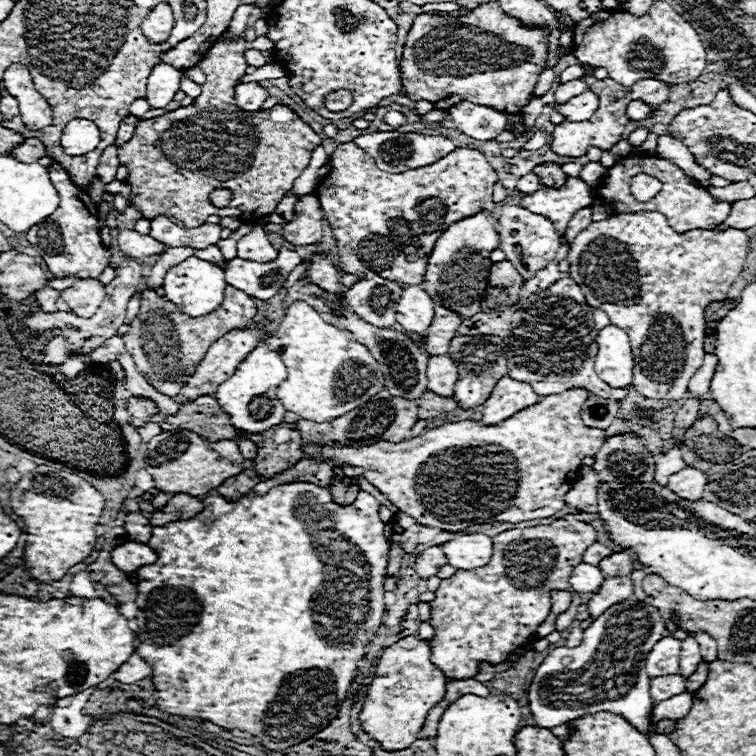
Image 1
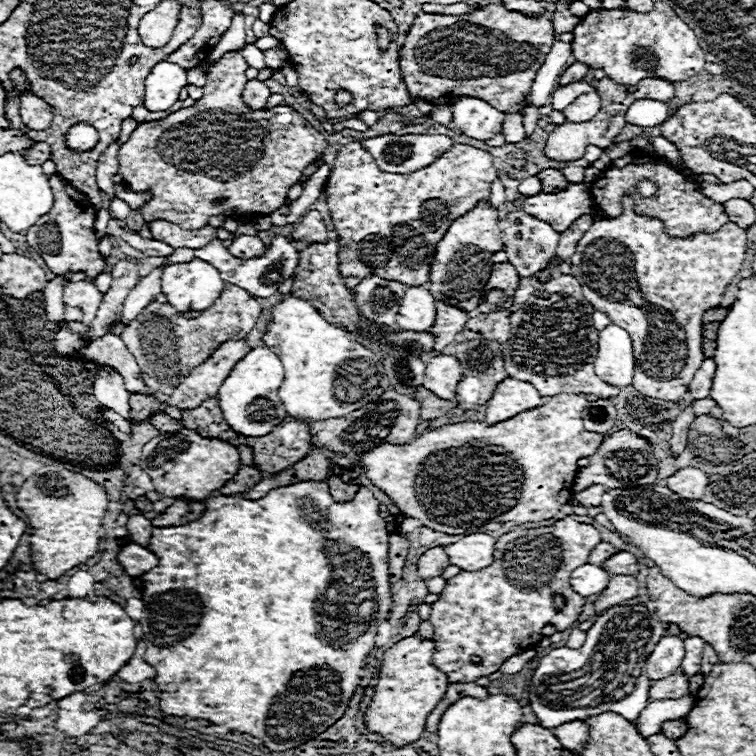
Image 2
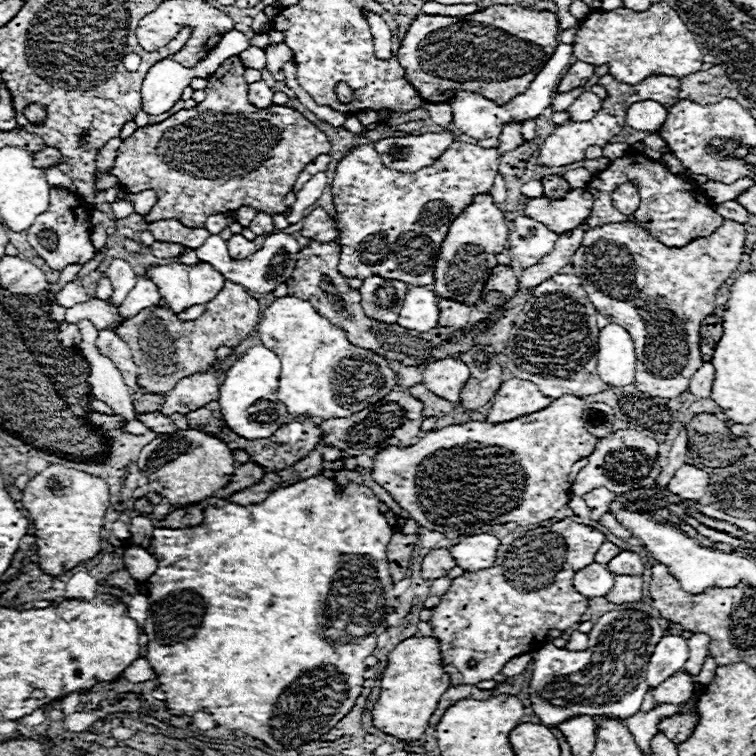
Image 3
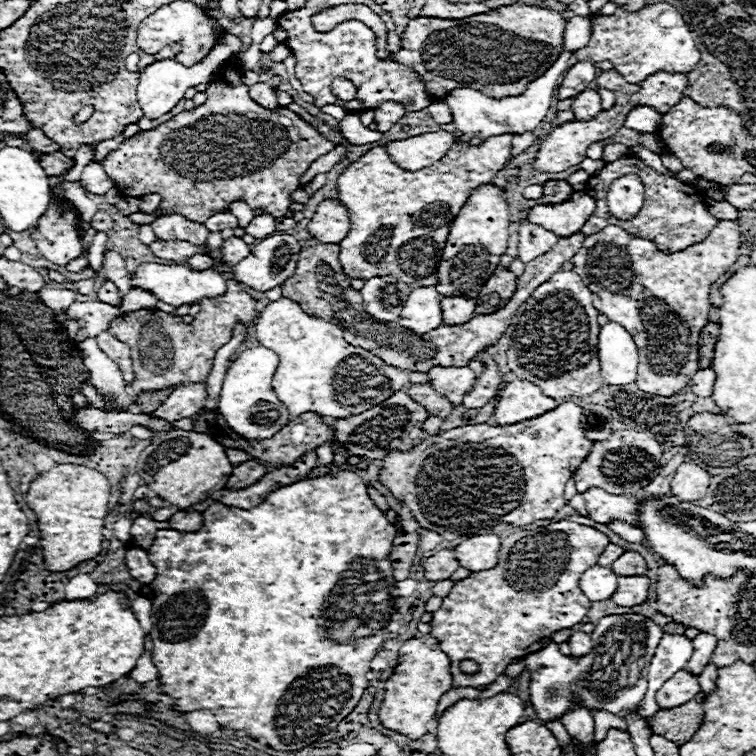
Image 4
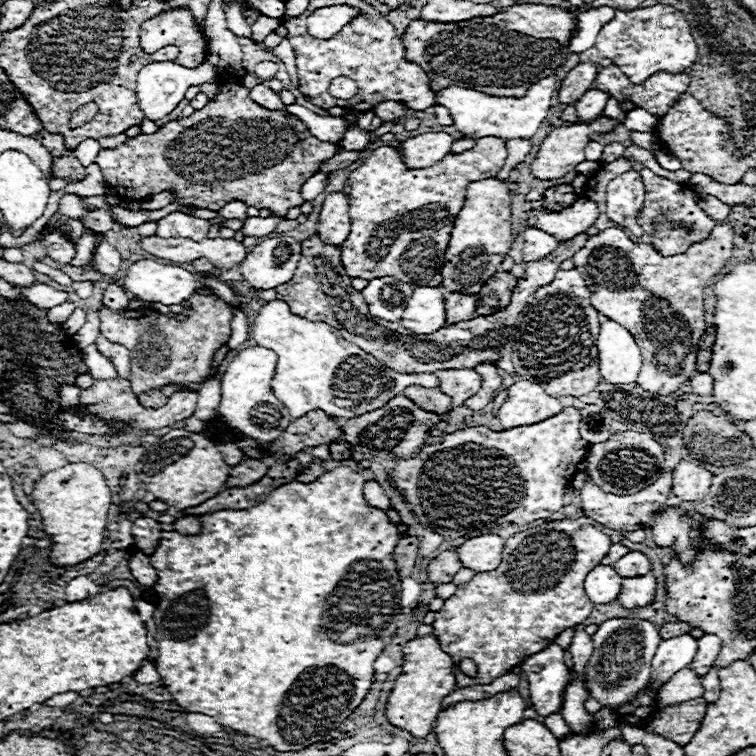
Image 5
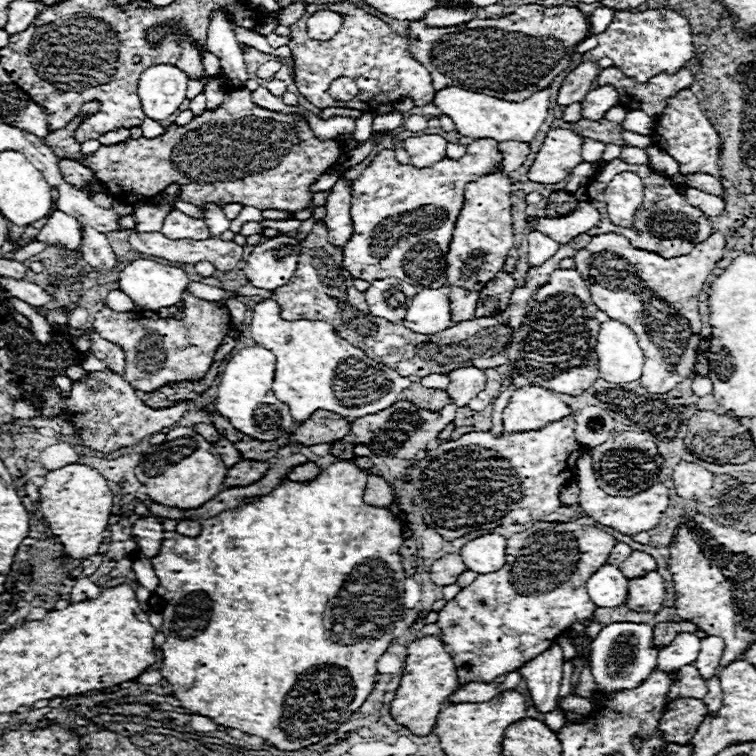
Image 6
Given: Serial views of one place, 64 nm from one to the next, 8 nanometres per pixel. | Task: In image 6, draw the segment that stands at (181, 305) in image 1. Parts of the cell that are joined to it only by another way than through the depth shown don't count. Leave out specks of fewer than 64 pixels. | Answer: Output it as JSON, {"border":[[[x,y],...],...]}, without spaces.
{"border":[[[134,260],[134,262],[130,262],[120,272],[120,278],[118,278],[118,288],[122,292],[126,292],[138,308],[154,310],[154,312],[162,306],[178,304],[178,300],[182,300],[182,292],[188,290],[188,284],[190,284],[190,278],[182,268],[164,266],[164,264],[158,264],[158,262],[152,262],[152,260]]]}

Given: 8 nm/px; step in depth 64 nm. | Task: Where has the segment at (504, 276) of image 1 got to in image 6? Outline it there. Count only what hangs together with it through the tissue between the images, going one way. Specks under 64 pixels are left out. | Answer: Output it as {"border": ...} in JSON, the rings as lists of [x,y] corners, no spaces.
{"border":[[[500,272],[496,274],[496,278],[492,278],[492,282],[488,282],[488,286],[484,286],[484,290],[480,290],[480,298],[496,300],[498,310],[502,312],[510,304],[510,294],[514,288],[516,288],[516,280],[508,272]]]}

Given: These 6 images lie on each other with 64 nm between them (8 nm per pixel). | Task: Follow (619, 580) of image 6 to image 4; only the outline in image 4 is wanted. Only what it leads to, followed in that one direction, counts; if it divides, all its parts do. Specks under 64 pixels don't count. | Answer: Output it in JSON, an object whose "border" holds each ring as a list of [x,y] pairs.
{"border":[[[596,564],[596,566],[588,568],[588,570],[580,576],[578,586],[580,586],[580,590],[582,590],[592,602],[596,602],[596,600],[608,600],[608,598],[616,592],[616,586],[618,586],[616,578],[618,578],[618,576],[616,576],[610,568]]]}

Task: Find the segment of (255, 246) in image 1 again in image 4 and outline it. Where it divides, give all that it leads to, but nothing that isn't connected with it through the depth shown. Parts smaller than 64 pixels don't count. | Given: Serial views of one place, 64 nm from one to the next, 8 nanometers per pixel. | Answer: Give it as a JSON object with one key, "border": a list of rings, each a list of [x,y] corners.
{"border":[[[232,236],[232,238],[224,240],[222,252],[224,252],[226,264],[228,264],[228,266],[234,266],[236,262],[240,262],[240,258],[246,258],[246,256],[250,254],[250,246],[248,246],[242,238]]]}

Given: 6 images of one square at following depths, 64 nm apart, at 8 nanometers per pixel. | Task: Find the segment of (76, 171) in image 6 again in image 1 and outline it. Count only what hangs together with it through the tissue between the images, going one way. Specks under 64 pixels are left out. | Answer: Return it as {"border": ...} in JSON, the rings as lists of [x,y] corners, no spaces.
{"border":[[[26,138],[22,144],[12,148],[8,154],[20,162],[36,162],[38,158],[46,156],[46,148],[38,138]]]}

